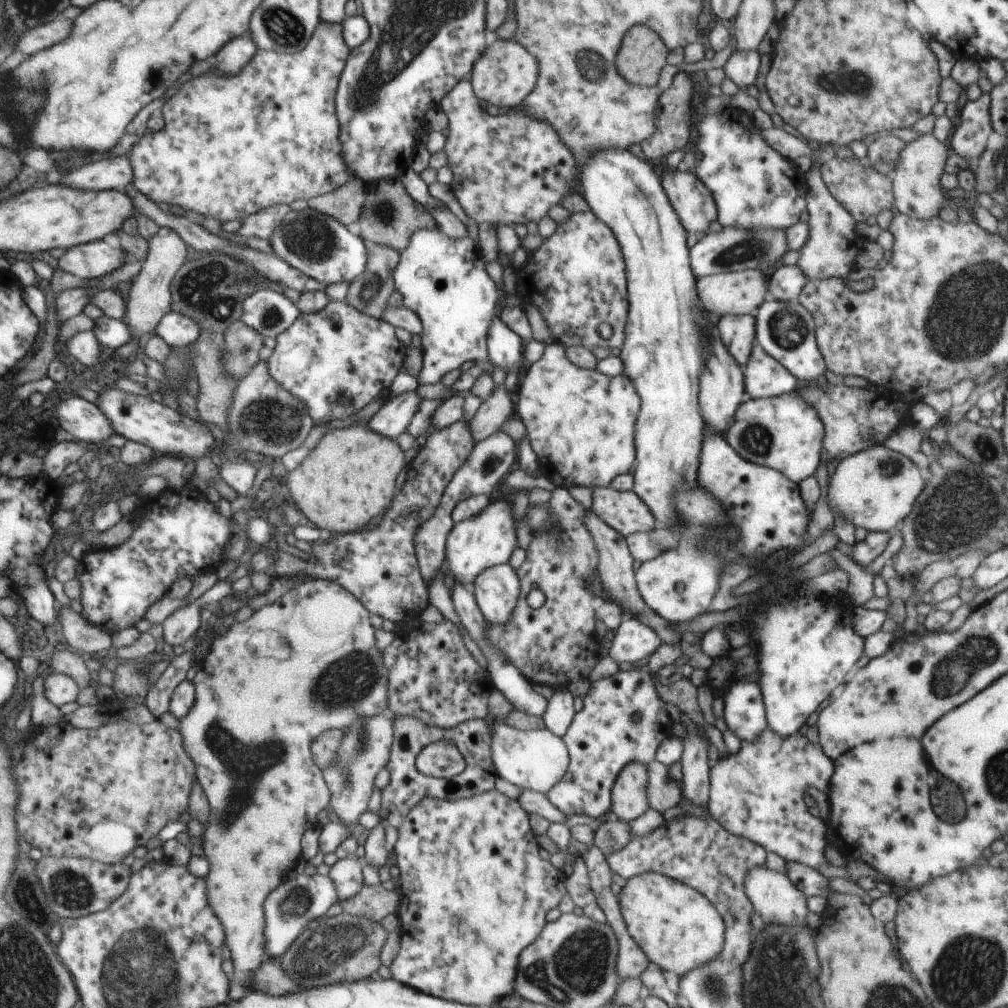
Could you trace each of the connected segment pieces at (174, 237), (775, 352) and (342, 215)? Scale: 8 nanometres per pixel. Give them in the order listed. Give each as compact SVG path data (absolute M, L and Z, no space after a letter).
M160 227L156 235L149 240L149 253L142 262L140 272L135 276L128 292L128 305L124 322L132 331L133 338L140 338L144 334L154 333L159 320L171 311L170 285L174 275L186 260L187 244L170 227Z
M768 298L757 310L755 317L754 341L780 365L784 366L798 380L816 381L827 370L824 357L819 351L815 337L815 322L809 310L799 300L782 302Z
M350 178L340 188L311 198L308 206L318 213L335 218L346 228L355 229L361 218L368 190L369 187L364 181Z

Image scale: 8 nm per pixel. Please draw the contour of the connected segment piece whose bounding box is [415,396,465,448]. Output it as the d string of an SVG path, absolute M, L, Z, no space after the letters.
M452 397L443 403L440 403L436 410L433 410L430 419L430 426L419 436L416 441L420 448L425 446L427 438L432 435L434 431L445 429L446 427L452 426L458 421L462 421L464 416L464 399L465 397Z

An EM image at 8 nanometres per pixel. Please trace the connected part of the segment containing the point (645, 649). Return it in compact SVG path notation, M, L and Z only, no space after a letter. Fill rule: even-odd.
M632 616L624 617L614 630L615 635L609 648L609 655L618 664L620 662L638 662L650 658L662 644L661 638L643 622Z

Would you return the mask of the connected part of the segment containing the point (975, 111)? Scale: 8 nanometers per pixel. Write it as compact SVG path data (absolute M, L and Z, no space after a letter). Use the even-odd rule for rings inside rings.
M982 93L980 98L968 101L962 108L960 124L952 134L950 146L962 158L974 160L988 148L991 123L991 95Z

